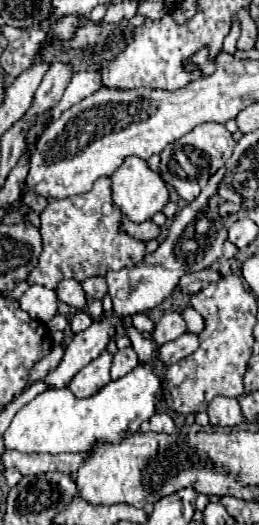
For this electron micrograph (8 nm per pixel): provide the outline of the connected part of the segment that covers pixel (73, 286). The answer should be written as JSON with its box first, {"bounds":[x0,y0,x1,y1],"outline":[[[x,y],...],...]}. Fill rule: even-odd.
{"bounds":[58,279,86,309],"outline":[[[64,279],[60,281],[58,289],[58,299],[70,307],[76,307],[76,309],[84,309],[86,305],[86,295],[84,295],[84,289],[78,281],[72,281],[72,279]]]}

